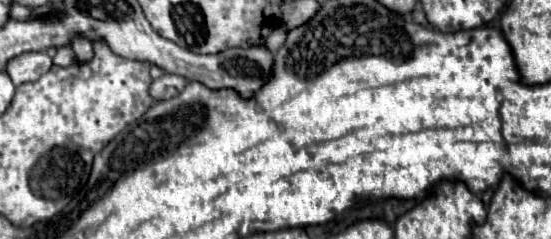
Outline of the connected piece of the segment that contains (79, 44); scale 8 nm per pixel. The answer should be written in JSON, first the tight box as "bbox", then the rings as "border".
{"bbox":[73,40,93,62],"border":[[[75,40],[73,42],[73,52],[75,52],[75,56],[77,56],[77,60],[79,62],[87,62],[87,60],[91,60],[91,56],[93,56],[93,48],[91,48],[91,44],[87,42],[87,40]]]}

